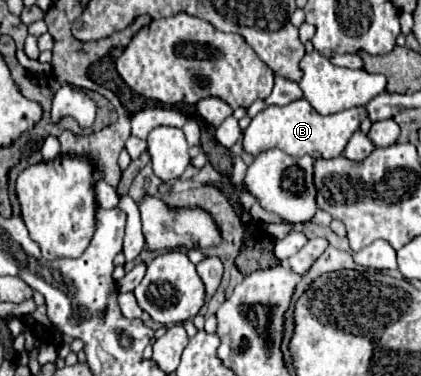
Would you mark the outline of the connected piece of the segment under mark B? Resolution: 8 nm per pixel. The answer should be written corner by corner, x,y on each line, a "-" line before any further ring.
298,98
286,106
266,106
262,112
258,112
250,126
244,130
244,150
250,154
260,154
270,148
280,148
290,156
304,156
310,154
314,160
316,158
336,158
344,152
346,142
350,136
360,128
362,120
366,118
366,108
350,108
338,114
322,116
318,114
306,98

